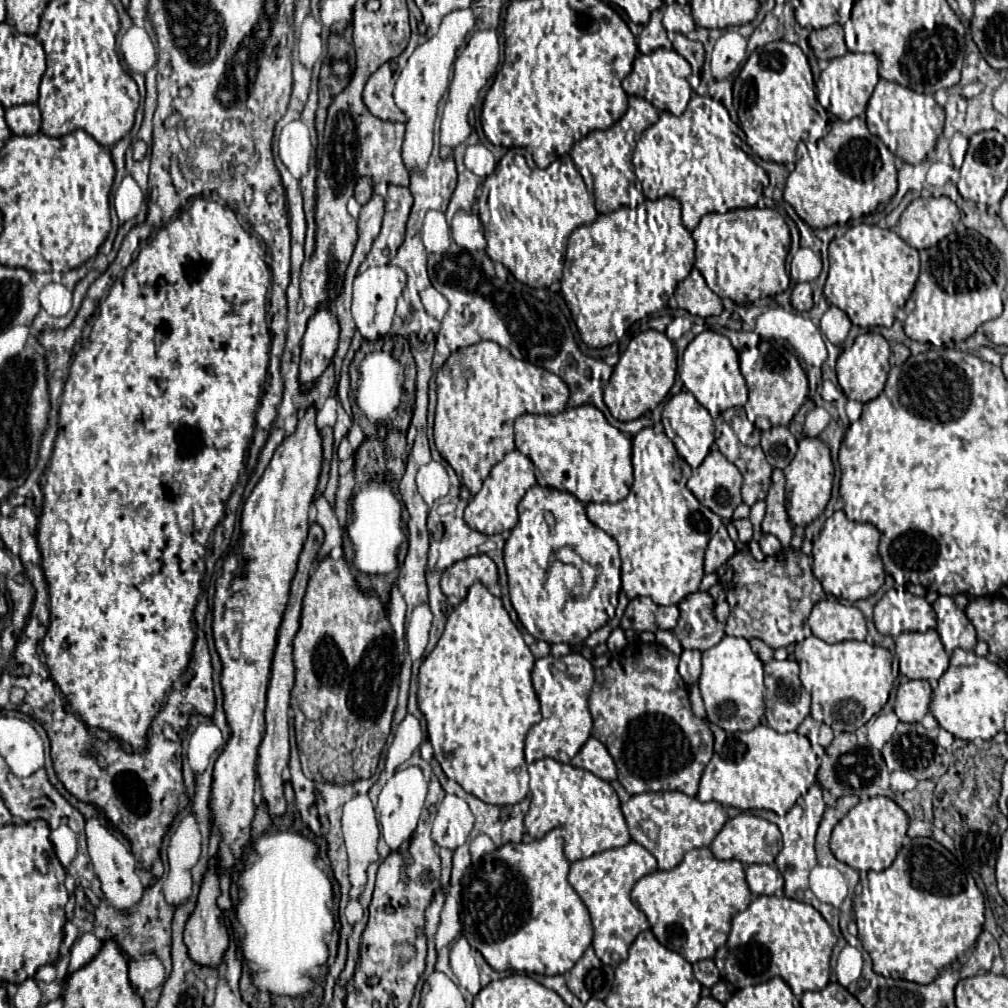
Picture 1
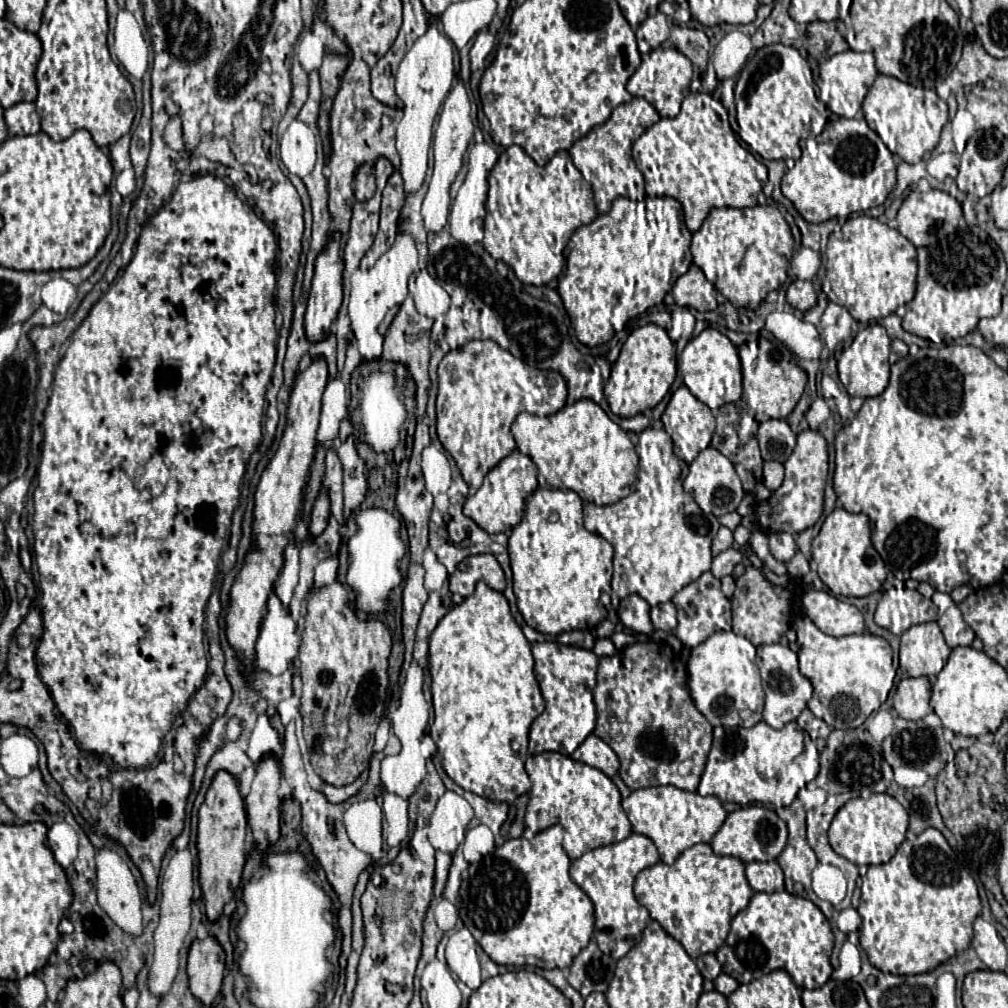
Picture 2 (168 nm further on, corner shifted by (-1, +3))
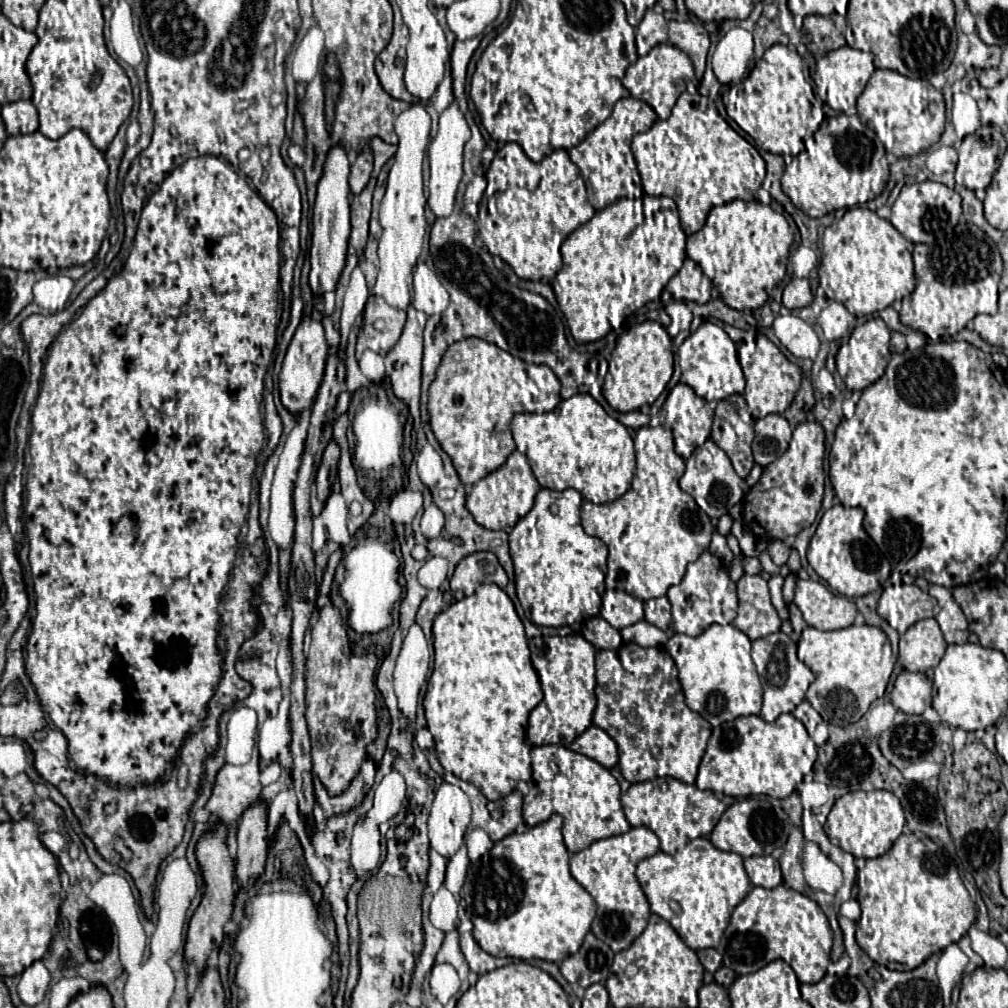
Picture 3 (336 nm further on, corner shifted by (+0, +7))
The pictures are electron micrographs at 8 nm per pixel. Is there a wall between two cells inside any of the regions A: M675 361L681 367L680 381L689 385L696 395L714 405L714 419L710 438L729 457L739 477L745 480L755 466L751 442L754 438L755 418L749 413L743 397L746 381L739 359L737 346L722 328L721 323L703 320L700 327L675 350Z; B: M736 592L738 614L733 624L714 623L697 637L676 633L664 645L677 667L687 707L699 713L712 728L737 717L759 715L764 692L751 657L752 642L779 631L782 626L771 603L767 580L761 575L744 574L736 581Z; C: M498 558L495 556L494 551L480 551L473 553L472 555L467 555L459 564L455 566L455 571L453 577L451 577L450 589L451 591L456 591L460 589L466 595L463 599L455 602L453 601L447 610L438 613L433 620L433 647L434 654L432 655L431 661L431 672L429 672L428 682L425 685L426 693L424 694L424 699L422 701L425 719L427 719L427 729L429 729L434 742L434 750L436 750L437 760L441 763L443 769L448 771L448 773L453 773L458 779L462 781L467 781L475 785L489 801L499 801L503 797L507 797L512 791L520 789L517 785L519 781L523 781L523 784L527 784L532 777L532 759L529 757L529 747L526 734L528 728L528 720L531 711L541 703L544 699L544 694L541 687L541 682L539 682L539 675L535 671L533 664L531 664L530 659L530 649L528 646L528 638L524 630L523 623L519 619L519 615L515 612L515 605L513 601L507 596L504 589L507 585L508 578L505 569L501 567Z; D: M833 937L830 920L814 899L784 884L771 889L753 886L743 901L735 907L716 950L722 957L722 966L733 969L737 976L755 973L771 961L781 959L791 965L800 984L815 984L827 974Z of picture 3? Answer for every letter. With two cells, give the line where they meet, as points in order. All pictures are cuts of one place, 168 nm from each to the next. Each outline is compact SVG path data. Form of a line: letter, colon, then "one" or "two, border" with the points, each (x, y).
A: two, border (741, 394), (731, 394), (714, 403)
B: two, border (731, 624), (736, 626), (751, 642)
C: two, border (503, 589), (494, 582), (486, 582), (481, 584), (472, 594), (466, 596)
D: one

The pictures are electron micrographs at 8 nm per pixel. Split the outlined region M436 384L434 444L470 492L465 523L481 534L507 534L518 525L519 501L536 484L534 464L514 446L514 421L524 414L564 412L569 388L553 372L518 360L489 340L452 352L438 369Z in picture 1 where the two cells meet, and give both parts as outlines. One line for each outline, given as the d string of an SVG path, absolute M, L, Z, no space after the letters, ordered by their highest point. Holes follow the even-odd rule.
M489 340L471 346L458 348L446 358L436 374L437 407L435 412L434 438L437 451L459 476L460 482L468 488L470 495L481 489L483 480L493 466L503 460L514 446L514 421L524 414L556 415L568 407L570 391L559 376L544 368L518 360L505 348Z
M519 450L507 455L493 466L490 474L483 480L482 488L472 495L464 511L464 520L469 528L486 535L507 534L518 525L518 504L532 486L536 484L535 466Z

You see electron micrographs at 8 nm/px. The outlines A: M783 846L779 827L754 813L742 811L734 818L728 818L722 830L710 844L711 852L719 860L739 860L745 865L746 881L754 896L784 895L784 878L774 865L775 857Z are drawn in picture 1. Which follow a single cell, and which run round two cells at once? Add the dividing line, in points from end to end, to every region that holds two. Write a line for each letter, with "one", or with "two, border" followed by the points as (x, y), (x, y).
A: two, border (773, 864), (749, 863), (745, 866)

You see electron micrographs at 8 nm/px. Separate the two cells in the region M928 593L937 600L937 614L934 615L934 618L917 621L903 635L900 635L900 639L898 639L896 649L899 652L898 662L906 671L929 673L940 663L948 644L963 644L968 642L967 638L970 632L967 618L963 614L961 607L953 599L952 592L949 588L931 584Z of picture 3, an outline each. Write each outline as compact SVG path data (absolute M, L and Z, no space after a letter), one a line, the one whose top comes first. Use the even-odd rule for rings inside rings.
M931 584L928 593L937 600L938 612L934 615L934 619L937 620L947 644L967 643L970 634L967 618L953 599L949 588Z
M922 619L900 635L898 662L906 671L929 673L940 663L947 646L937 620Z

